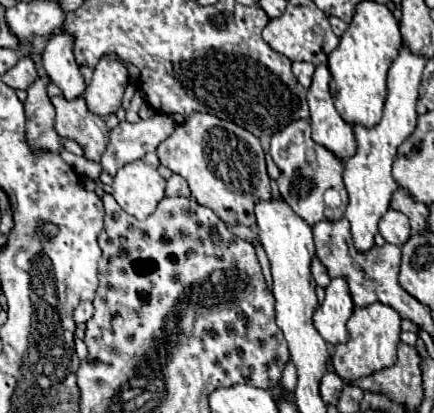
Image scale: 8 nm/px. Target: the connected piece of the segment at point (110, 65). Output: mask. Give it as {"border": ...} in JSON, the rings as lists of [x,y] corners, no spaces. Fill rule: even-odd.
{"border":[[[100,58],[94,68],[92,82],[86,86],[84,100],[90,112],[106,118],[122,106],[122,96],[128,86],[128,70],[120,60]]]}

